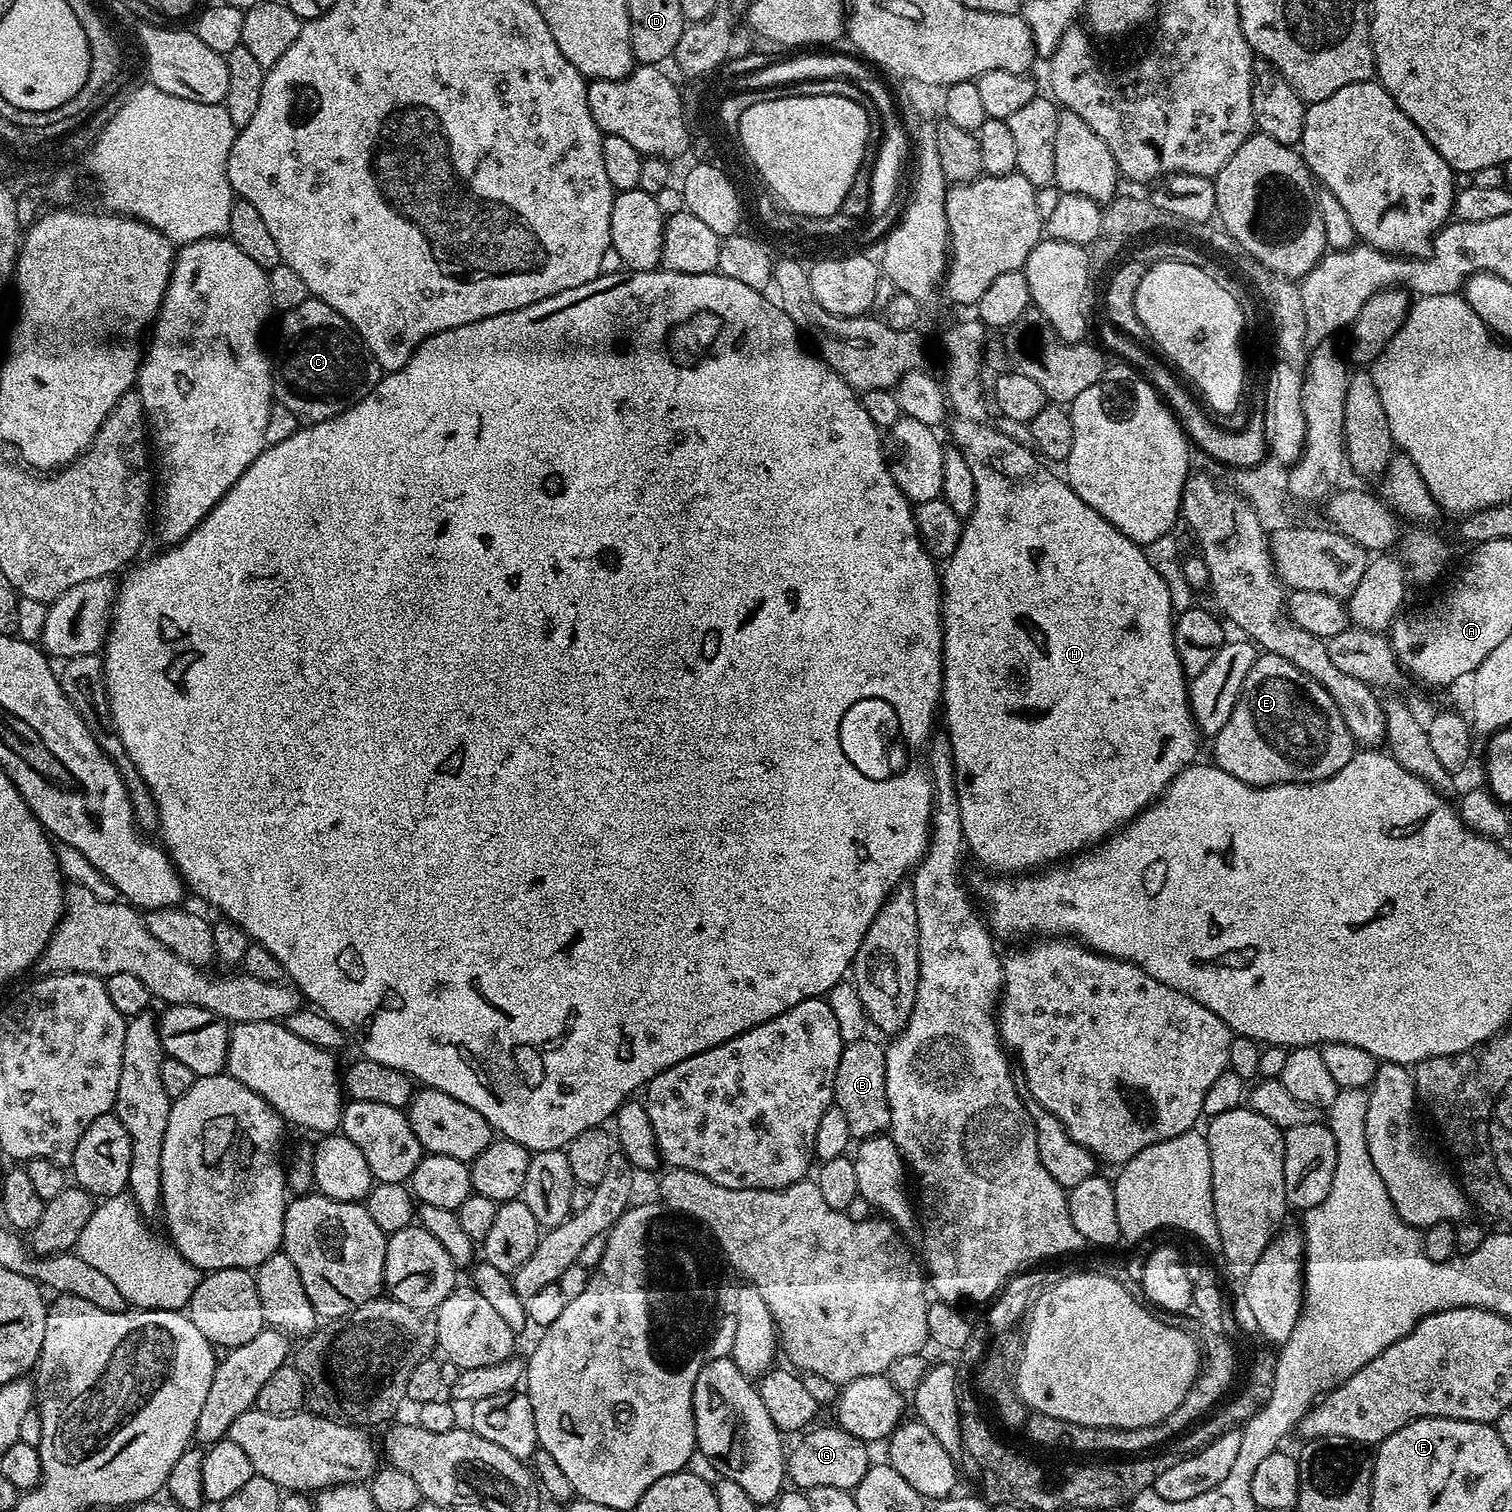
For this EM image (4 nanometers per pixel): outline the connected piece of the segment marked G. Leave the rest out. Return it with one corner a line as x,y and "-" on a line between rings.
838,1426
831,1427
813,1427
799,1437
801,1440
793,1448
791,1445
786,1456
786,1476
791,1483
792,1480
796,1483
793,1485
797,1489
811,1490
829,1484
835,1488
855,1490
858,1482
862,1482
862,1478
870,1466
869,1445
865,1441
859,1440
857,1436
843,1432

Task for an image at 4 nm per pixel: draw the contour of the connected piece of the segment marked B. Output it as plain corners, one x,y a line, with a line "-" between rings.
865,1038
845,1043
838,1062
832,1091
834,1107
842,1110
842,1114
846,1114
850,1134
857,1141
885,1135
892,1127
890,1106
886,1098
885,1045
872,1039

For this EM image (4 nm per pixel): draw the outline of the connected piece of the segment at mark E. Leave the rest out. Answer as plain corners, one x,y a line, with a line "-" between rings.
1264,652
1257,655
1254,666
1250,666
1250,674
1246,674
1246,682
1242,682
1238,702
1234,706
1230,718
1226,718
1226,726
1222,726
1222,730
1214,737
1213,744
1216,744
1212,748
1213,754
1216,755
1214,757
1216,767
1226,770
1226,774
1234,774
1234,778
1238,778
1247,784
1253,784
1256,788
1265,788
1275,784
1313,784
1319,780
1325,780
1334,774
1338,774
1338,770
1342,770
1342,766
1346,766
1346,762
1350,762
1350,758
1355,756
1358,751
1358,745
1352,739
1350,730
1342,718
1342,710
1338,710
1334,698
1330,698
1330,694
1317,680
1310,678
1305,672
1298,670
1298,666
1286,662
1286,658
1282,658
1273,652

